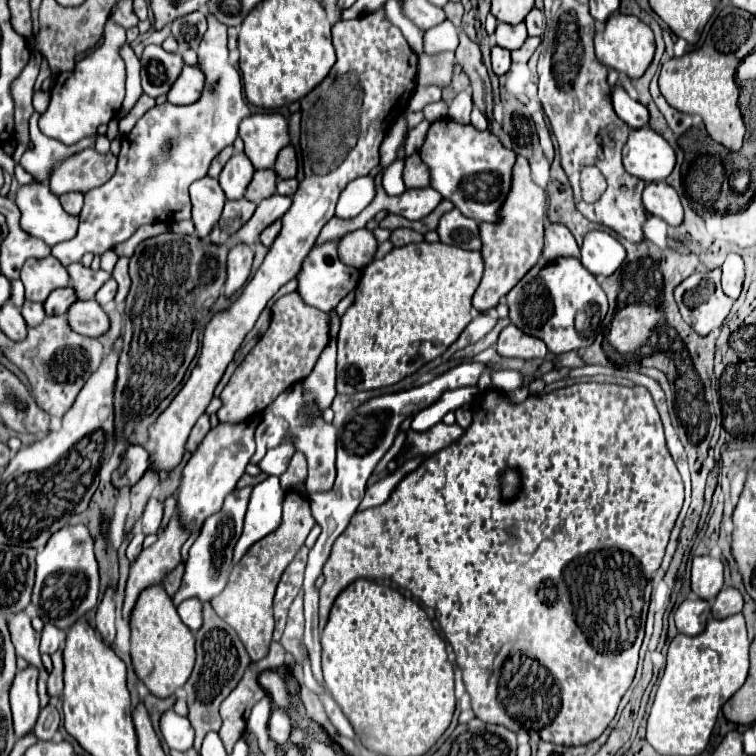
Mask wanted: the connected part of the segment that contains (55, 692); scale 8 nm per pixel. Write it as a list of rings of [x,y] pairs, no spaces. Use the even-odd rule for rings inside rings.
[[[58,649],[54,655],[52,655],[52,661],[54,661],[54,669],[48,677],[48,691],[54,699],[58,699],[62,695],[62,669],[64,669],[64,661],[62,661],[62,649]]]

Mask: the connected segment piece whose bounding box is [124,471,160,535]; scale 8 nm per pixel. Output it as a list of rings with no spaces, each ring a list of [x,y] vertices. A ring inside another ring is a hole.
[[[146,471],[146,475],[142,475],[142,479],[130,489],[130,511],[128,511],[126,525],[124,525],[126,535],[136,527],[136,523],[142,517],[142,511],[144,511],[148,499],[150,499],[150,495],[152,495],[152,491],[154,491],[154,487],[158,483],[160,483],[158,475],[152,473],[152,471]]]

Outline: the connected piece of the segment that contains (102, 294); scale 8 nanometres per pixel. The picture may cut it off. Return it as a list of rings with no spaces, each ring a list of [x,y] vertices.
[[[108,279],[102,287],[100,287],[100,291],[96,293],[96,301],[104,307],[104,305],[108,305],[108,303],[112,303],[114,301],[114,295],[116,295],[116,287],[118,287],[118,283],[114,281],[114,279]]]

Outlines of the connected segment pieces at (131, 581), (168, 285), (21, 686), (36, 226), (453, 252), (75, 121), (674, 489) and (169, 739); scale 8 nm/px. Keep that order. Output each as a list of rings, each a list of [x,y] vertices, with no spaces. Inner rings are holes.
[[[174,515],[166,529],[158,535],[158,541],[152,547],[140,551],[136,561],[130,565],[130,575],[126,583],[126,599],[122,607],[122,619],[128,623],[130,611],[142,589],[150,585],[162,583],[162,579],[180,563],[180,547],[188,539],[190,531],[186,531]]]
[[[274,193],[258,203],[252,219],[234,233],[226,247],[208,245],[200,239],[164,233],[152,237],[136,249],[130,259],[132,287],[126,297],[126,325],[124,345],[118,361],[116,383],[116,443],[118,449],[128,447],[128,437],[134,425],[150,415],[158,403],[180,385],[190,361],[198,351],[198,331],[194,325],[200,309],[210,309],[224,289],[226,281],[226,253],[236,243],[254,245],[258,235],[276,219],[280,219],[292,205],[292,197]]]
[[[30,665],[24,671],[18,671],[12,681],[10,707],[12,707],[16,737],[22,737],[28,731],[32,731],[38,719],[40,707],[38,707],[36,681],[38,681],[38,669]]]
[[[46,183],[18,187],[14,203],[18,203],[18,209],[22,211],[22,231],[42,239],[50,247],[72,239],[78,231],[78,217],[72,217],[62,209],[58,197],[50,193]]]
[[[410,243],[406,247],[396,247],[392,249],[386,257],[372,261],[366,267],[366,277],[362,275],[360,285],[356,287],[356,295],[354,295],[354,303],[348,307],[348,311],[342,317],[342,325],[340,325],[340,333],[338,333],[338,379],[336,379],[336,391],[344,393],[344,395],[352,395],[358,391],[368,391],[368,389],[378,389],[378,387],[388,387],[398,383],[400,379],[416,373],[422,365],[426,365],[428,361],[436,359],[438,355],[442,355],[462,333],[462,329],[472,321],[470,309],[472,309],[472,295],[480,285],[482,279],[482,271],[484,271],[484,259],[480,251],[466,251],[454,245],[444,245],[444,243]]]
[[[109,19],[103,38],[102,45],[86,55],[82,61],[78,61],[70,73],[58,75],[50,91],[50,105],[46,113],[38,119],[38,127],[44,135],[72,145],[82,137],[96,135],[98,125],[106,125],[120,111],[124,99],[126,71],[119,51],[126,43],[126,30]]]
[[[578,383],[578,385],[572,385],[572,387],[564,387],[564,389],[556,389],[548,395],[542,395],[542,397],[528,397],[524,403],[520,405],[510,405],[506,395],[500,393],[500,391],[484,391],[484,393],[478,393],[478,397],[472,401],[472,413],[474,413],[474,421],[472,425],[466,429],[466,433],[462,435],[460,441],[452,443],[450,447],[430,455],[430,459],[426,459],[416,471],[408,473],[400,483],[398,487],[394,489],[394,493],[390,495],[390,499],[380,505],[380,507],[374,507],[374,509],[366,509],[366,511],[360,511],[352,517],[352,521],[348,523],[348,527],[344,529],[344,533],[334,541],[334,547],[330,551],[330,559],[324,563],[322,567],[322,575],[324,575],[324,585],[320,587],[320,629],[326,625],[328,621],[328,613],[330,613],[330,607],[334,603],[334,599],[340,595],[342,589],[346,589],[352,581],[356,579],[392,579],[396,585],[412,591],[414,597],[418,597],[426,607],[430,607],[436,615],[436,621],[440,623],[448,643],[452,645],[454,653],[456,653],[456,665],[462,669],[462,679],[464,679],[464,687],[470,695],[470,703],[472,703],[472,709],[474,709],[474,715],[478,719],[482,719],[484,723],[494,723],[494,725],[504,725],[508,727],[510,731],[518,733],[520,729],[526,729],[526,731],[536,731],[540,735],[542,741],[550,741],[550,743],[556,743],[556,745],[586,745],[594,739],[598,739],[604,729],[610,725],[610,721],[614,719],[616,715],[616,709],[618,709],[618,703],[620,699],[624,697],[624,693],[628,691],[628,687],[632,685],[632,679],[636,675],[636,667],[638,667],[638,651],[640,651],[640,645],[642,645],[642,639],[644,639],[644,623],[646,623],[646,613],[648,613],[648,603],[650,603],[650,579],[652,575],[658,571],[660,563],[662,563],[664,557],[664,549],[668,545],[668,539],[670,539],[670,533],[672,533],[672,527],[676,523],[676,517],[682,509],[682,503],[684,503],[684,483],[682,483],[682,477],[670,457],[670,451],[666,447],[666,441],[664,441],[664,429],[662,421],[660,421],[660,415],[656,411],[656,405],[652,401],[652,395],[646,391],[646,387],[640,387],[640,385],[634,385],[634,387],[624,387],[624,385],[610,385],[610,383]],[[504,469],[514,469],[520,477],[520,483],[518,483],[518,489],[512,493],[512,495],[502,495],[502,487],[500,487],[500,475]]]
[[[172,709],[164,711],[160,717],[160,731],[164,741],[168,743],[170,749],[176,751],[188,751],[192,747],[194,741],[194,729],[190,725],[190,721],[178,713],[174,713]]]

